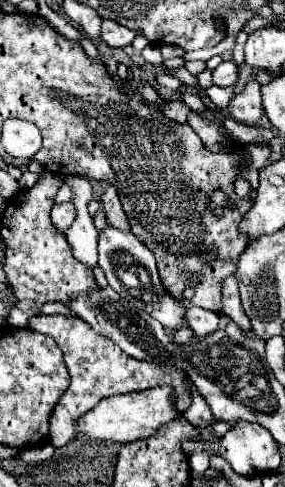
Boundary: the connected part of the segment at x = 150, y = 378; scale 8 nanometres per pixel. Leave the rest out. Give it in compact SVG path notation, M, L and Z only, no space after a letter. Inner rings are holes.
M40 314L28 322L28 328L48 334L56 340L56 344L64 352L64 362L72 378L68 392L62 394L62 398L58 400L54 408L54 416L50 420L50 442L54 446L64 446L70 440L74 440L78 436L78 426L76 426L78 418L90 412L100 400L116 396L116 394L130 394L130 392L140 392L146 388L156 388L156 386L172 386L174 396L176 396L176 408L190 406L188 386L184 384L184 374L180 370L130 358L112 340L98 336L98 332L94 332L80 318L70 318L70 316L60 316L60 314L56 316Z

